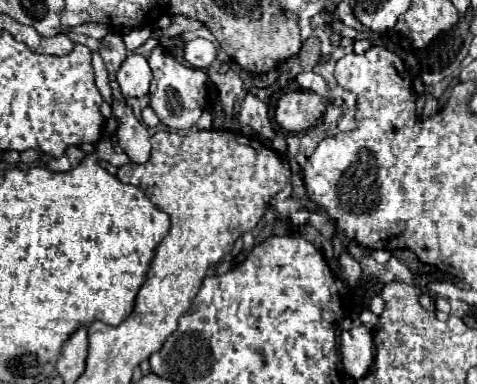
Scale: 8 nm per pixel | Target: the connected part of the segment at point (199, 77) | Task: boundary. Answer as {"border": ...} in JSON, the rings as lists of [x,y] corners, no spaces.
{"border":[[[156,45],[152,49],[148,63],[154,73],[154,79],[150,83],[150,107],[154,109],[154,113],[160,117],[160,121],[166,127],[192,129],[203,113],[202,103],[204,103],[207,94],[208,75],[200,69],[184,67],[184,63],[180,63],[176,57],[172,57],[172,53],[162,45]]]}

